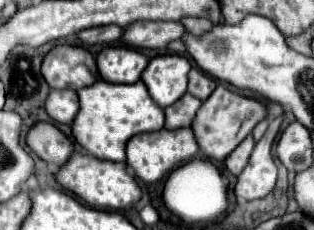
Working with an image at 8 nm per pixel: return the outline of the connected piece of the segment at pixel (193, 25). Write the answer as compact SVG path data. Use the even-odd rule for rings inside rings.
M186 17L186 19L182 19L182 25L194 37L200 37L200 33L206 33L206 31L212 29L212 23L208 19L192 19L192 17Z

